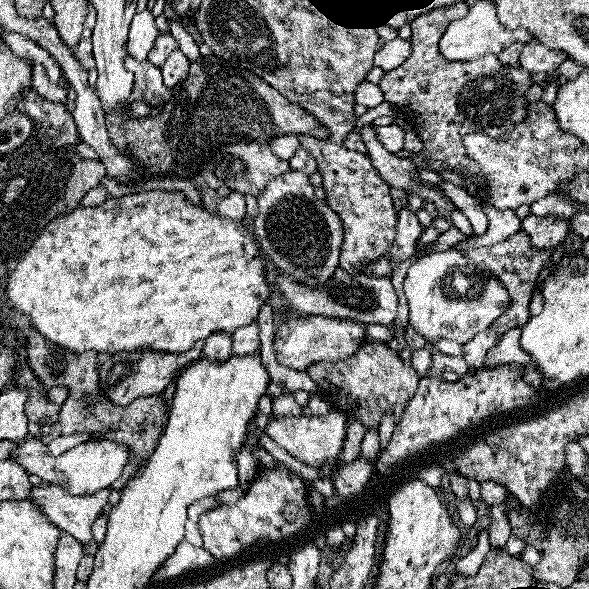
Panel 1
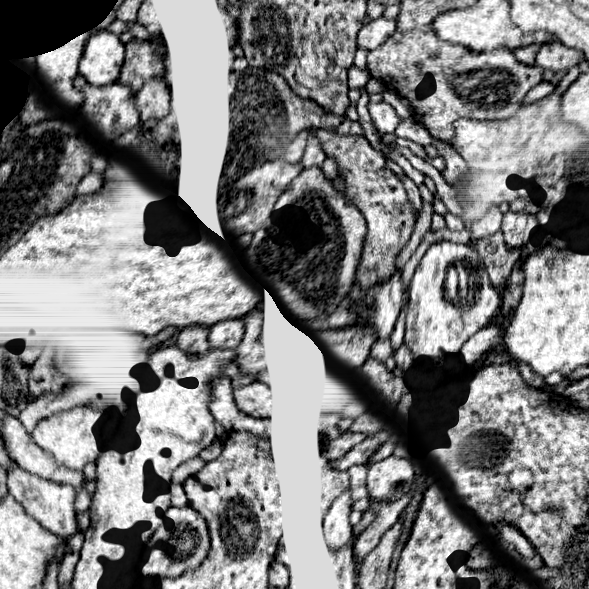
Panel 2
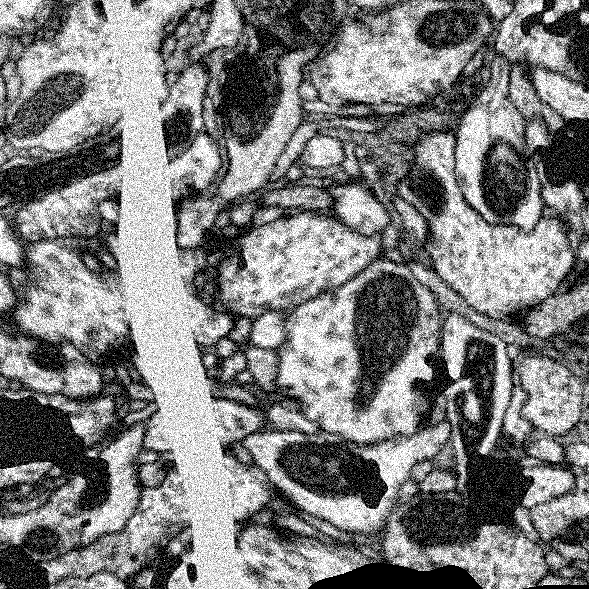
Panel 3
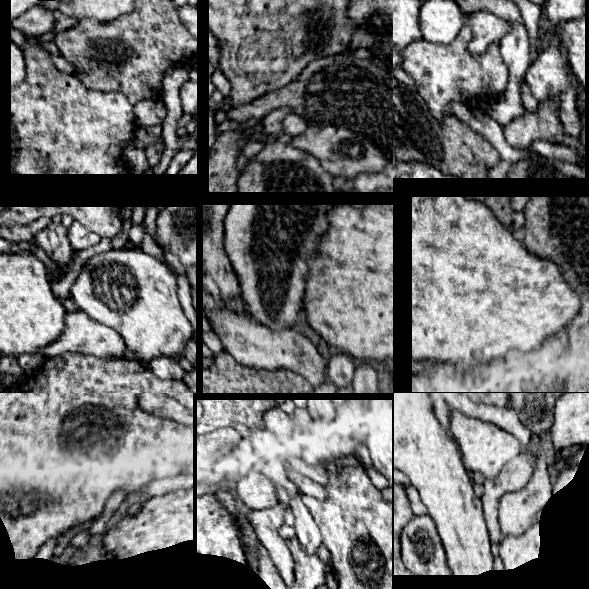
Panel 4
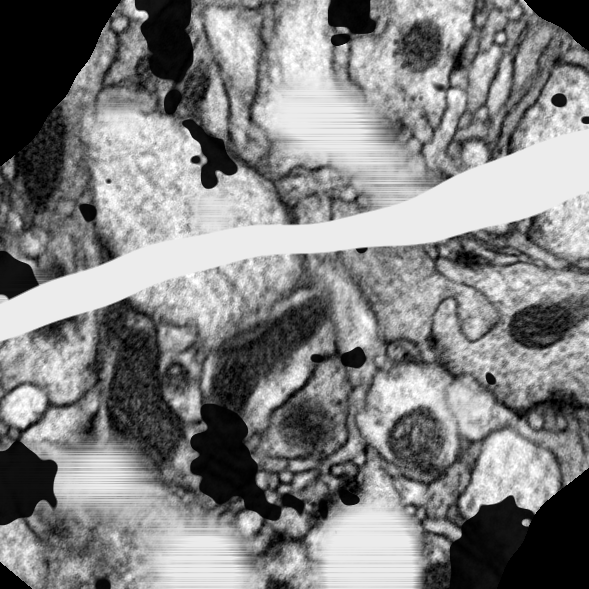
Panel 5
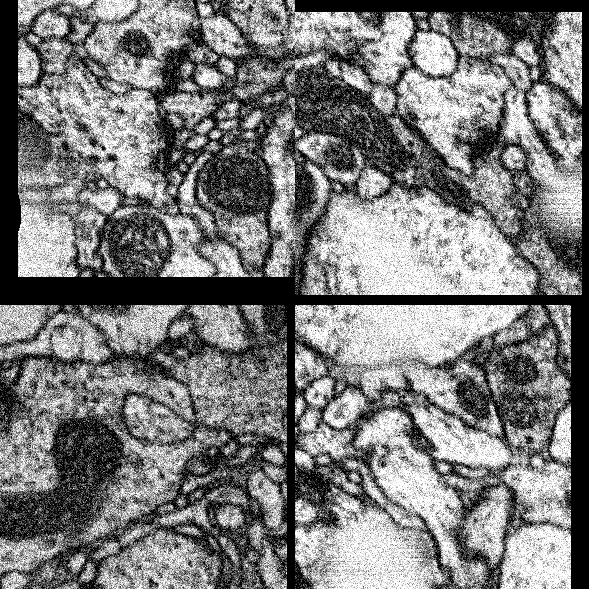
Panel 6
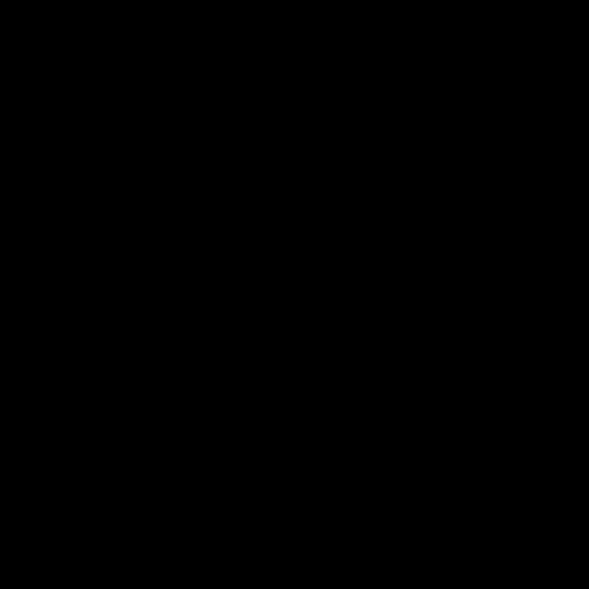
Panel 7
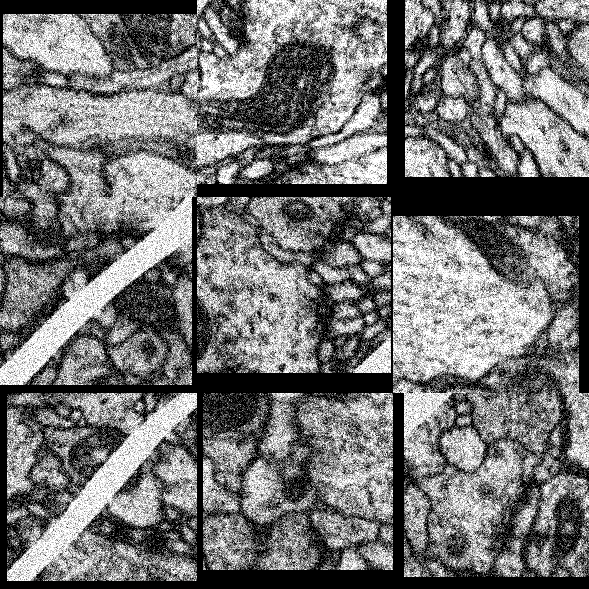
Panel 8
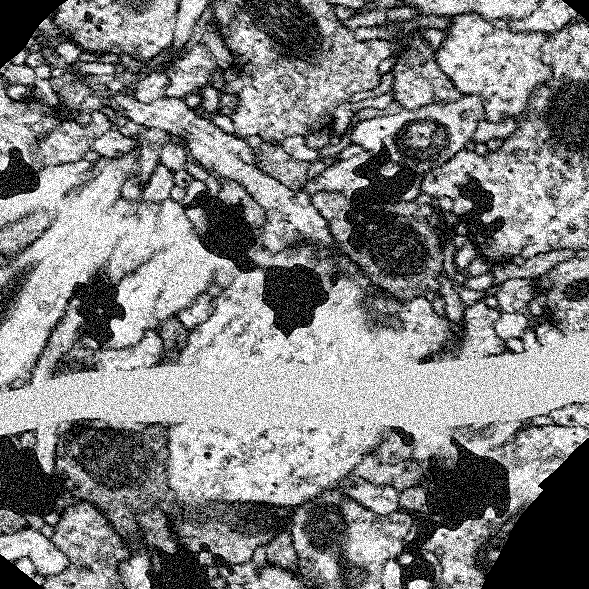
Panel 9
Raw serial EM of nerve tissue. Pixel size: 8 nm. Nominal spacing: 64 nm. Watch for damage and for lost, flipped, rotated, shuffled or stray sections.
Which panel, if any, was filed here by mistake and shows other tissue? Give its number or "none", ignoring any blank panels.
3

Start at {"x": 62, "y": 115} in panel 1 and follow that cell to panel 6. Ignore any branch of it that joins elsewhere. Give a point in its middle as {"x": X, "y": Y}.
{"x": 513, "y": 159}

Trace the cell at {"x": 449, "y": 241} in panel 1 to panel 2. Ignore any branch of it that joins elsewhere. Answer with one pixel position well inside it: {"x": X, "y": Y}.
{"x": 452, "y": 222}

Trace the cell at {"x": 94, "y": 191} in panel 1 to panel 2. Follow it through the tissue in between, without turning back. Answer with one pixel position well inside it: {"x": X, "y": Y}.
{"x": 91, "y": 183}

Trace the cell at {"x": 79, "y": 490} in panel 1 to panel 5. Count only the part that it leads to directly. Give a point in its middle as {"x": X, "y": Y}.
{"x": 237, "y": 47}

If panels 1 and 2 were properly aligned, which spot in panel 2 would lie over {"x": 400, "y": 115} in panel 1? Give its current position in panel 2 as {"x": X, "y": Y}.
{"x": 390, "y": 95}

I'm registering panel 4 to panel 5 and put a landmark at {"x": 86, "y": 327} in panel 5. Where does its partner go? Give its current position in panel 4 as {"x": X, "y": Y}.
{"x": 447, "y": 122}

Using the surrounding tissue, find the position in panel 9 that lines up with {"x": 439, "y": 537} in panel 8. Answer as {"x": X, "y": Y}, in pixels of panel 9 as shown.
{"x": 345, "y": 508}

